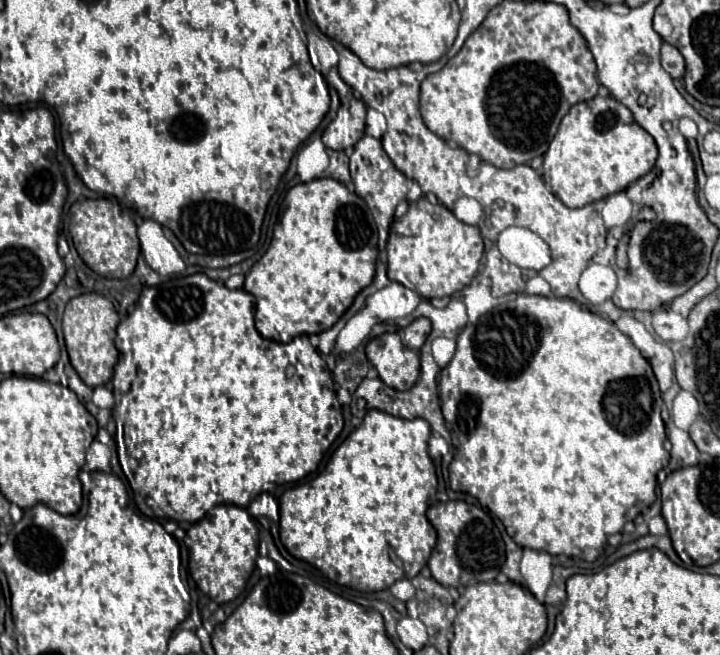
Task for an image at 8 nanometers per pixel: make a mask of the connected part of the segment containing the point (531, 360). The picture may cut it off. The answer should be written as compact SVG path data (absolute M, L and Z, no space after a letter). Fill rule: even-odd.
M518 294L512 300L500 302L478 324L468 324L456 338L456 354L450 364L440 372L440 404L446 422L452 424L452 432L458 436L458 448L450 464L450 488L474 496L482 506L486 506L494 516L500 518L506 532L520 548L534 548L550 552L552 556L566 554L572 558L582 558L594 562L610 534L622 532L624 524L634 520L644 508L656 500L656 474L662 470L670 454L664 448L666 430L660 418L662 396L654 380L650 362L634 348L632 340L622 334L616 324L608 318L582 310L570 298L544 298Z

